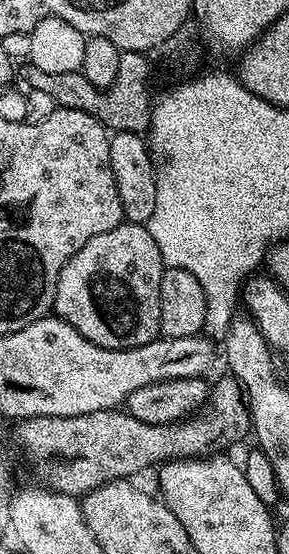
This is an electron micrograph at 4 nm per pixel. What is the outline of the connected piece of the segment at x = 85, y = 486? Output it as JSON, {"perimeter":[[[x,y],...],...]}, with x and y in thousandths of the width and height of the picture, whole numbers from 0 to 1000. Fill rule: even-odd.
{"perimeter":[[[775,677],[751,695],[730,697],[720,727],[692,744],[668,745],[640,758],[606,760],[595,767],[491,764],[412,736],[239,753],[100,753],[59,767],[69,769],[55,774],[55,789],[69,794],[73,807],[125,830],[125,847],[152,859],[149,874],[197,890],[235,890],[246,897],[277,901],[291,892],[384,868],[467,863],[467,854],[484,854],[522,839],[540,843],[574,832],[772,819],[785,803],[817,803],[844,787],[862,787],[872,755],[834,695],[813,681]]]}

